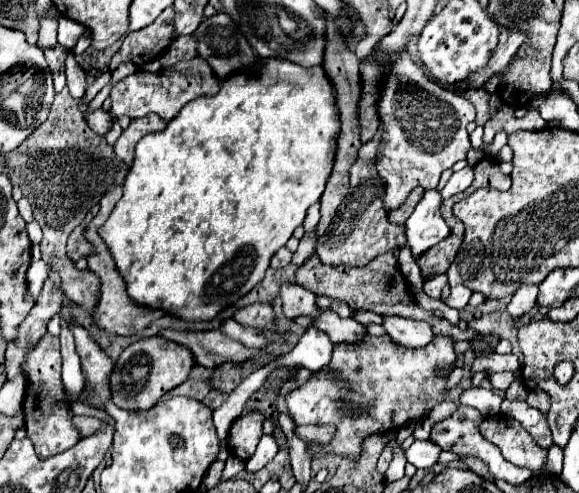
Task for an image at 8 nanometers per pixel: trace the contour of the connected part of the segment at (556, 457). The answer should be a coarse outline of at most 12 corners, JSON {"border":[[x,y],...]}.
{"border":[[553,444],[548,450],[546,469],[560,475],[563,450]]}

